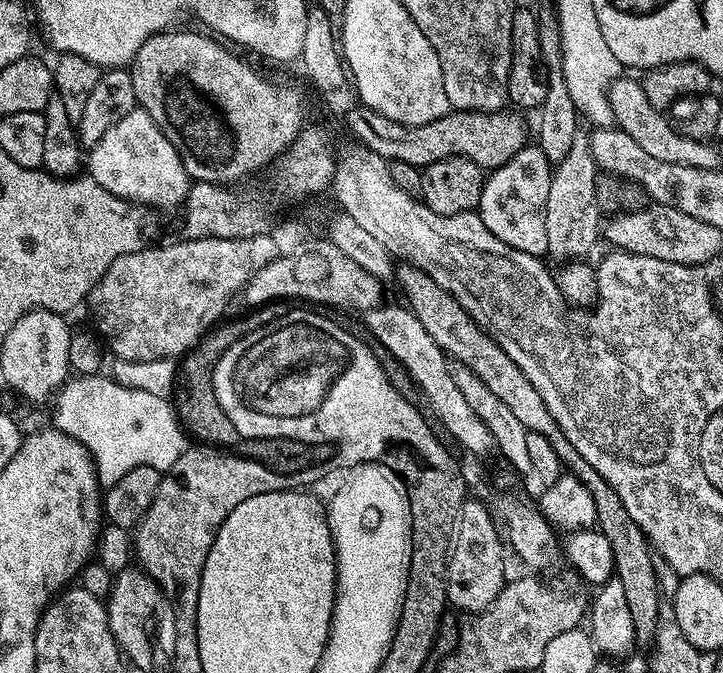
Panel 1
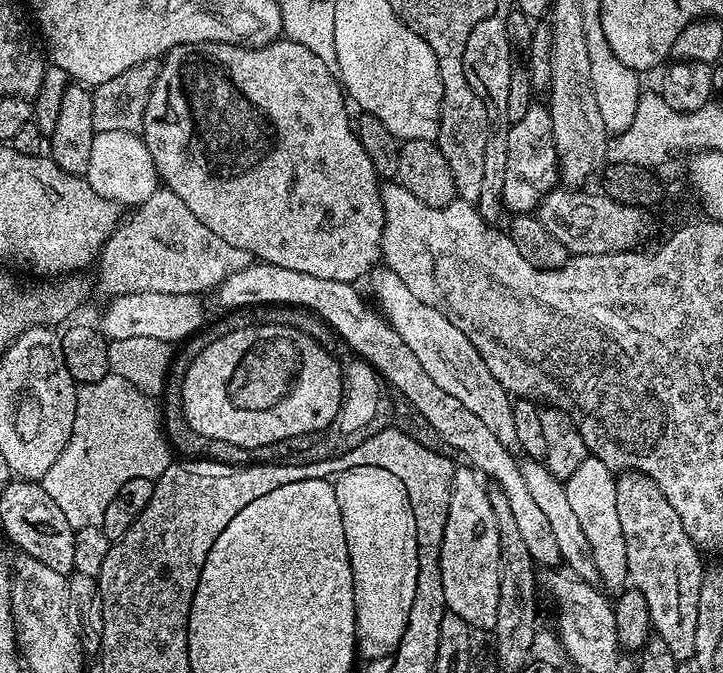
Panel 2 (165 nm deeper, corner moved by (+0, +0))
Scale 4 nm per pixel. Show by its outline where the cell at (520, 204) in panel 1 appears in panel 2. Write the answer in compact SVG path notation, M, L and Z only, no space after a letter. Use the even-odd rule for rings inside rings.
M533 106L522 118L512 122L507 151L506 182L503 183L504 207L512 214L532 214L540 201L560 180L560 162L554 144L552 115L547 107Z

